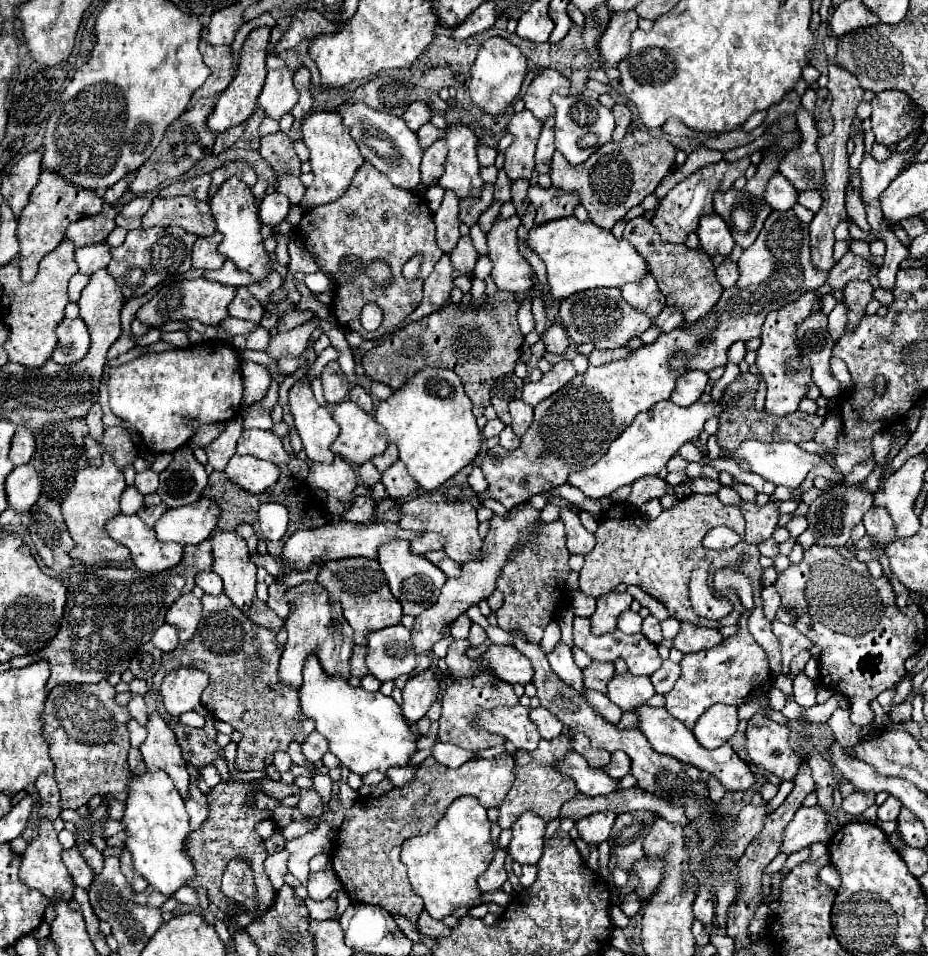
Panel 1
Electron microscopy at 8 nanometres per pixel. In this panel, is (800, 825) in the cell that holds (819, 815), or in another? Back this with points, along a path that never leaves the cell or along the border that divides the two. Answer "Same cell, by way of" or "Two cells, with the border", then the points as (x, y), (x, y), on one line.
Same cell, by way of (811, 821)

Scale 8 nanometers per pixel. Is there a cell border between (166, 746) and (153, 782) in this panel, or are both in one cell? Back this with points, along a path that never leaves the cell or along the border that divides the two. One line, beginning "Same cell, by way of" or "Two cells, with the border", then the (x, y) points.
Two cells, with the border (148, 770), (150, 773), (156, 771), (166, 773), (185, 800), (190, 798), (191, 784)

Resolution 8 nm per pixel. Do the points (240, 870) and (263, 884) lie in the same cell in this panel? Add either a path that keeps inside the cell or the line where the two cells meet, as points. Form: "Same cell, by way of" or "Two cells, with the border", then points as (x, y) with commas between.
Two cells, with the border (228, 898), (221, 890), (222, 877), (228, 863), (232, 859), (241, 857), (250, 864), (254, 872), (259, 907), (258, 915)

